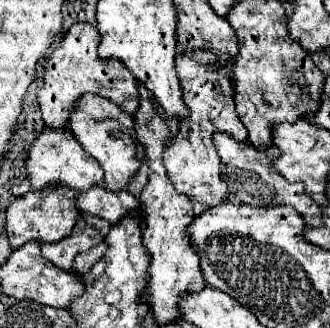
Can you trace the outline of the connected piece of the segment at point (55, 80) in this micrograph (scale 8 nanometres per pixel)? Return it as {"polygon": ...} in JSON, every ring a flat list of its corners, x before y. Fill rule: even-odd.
{"polygon":[[83,21,83,23,75,23,67,31,57,51,49,55,45,63,45,75,43,75,45,85,41,91,37,91,37,101,41,105,45,125,67,127,69,111,73,109,77,97,81,97,81,93,87,93,87,91,97,91,109,97,129,113,137,111,139,93,137,93,137,81,133,73,129,73,129,69,125,69,125,65,121,65,121,61,115,57,101,59,97,55,97,45,99,45,99,31,91,23]]}

